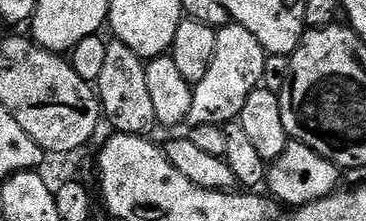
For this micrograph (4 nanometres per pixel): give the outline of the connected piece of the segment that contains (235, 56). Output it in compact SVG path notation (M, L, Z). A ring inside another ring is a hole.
M230 21L225 27L217 28L215 41L215 61L211 61L211 69L207 69L207 77L193 84L193 100L188 122L193 127L199 125L222 126L240 120L243 105L247 105L247 97L262 86L263 65L267 52L255 36L243 29L243 25Z

